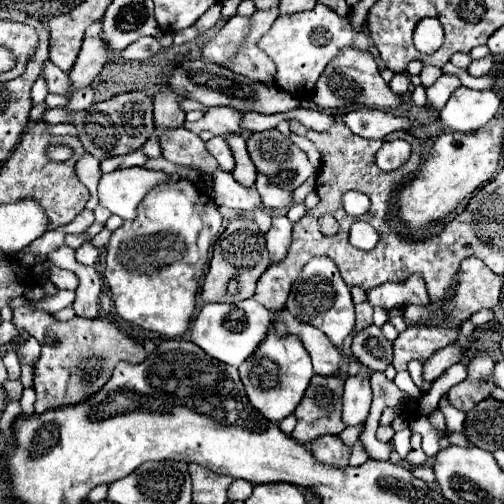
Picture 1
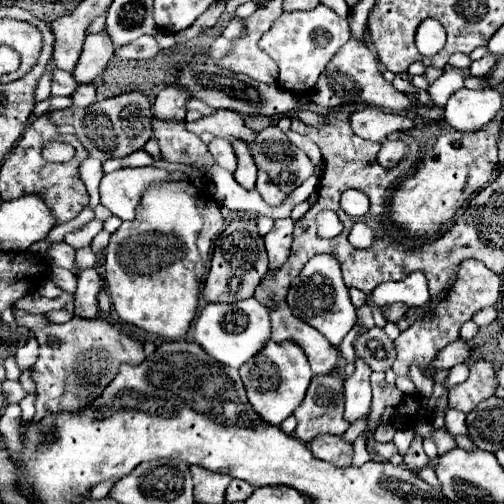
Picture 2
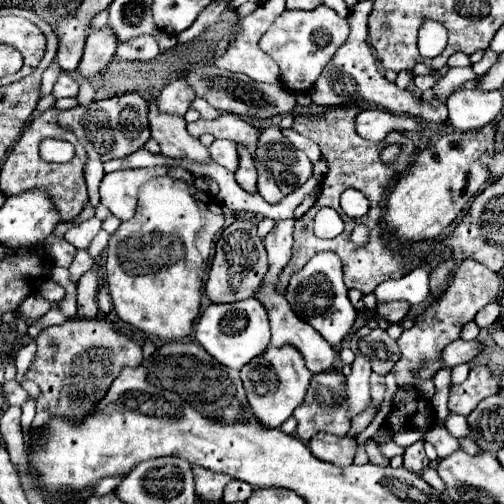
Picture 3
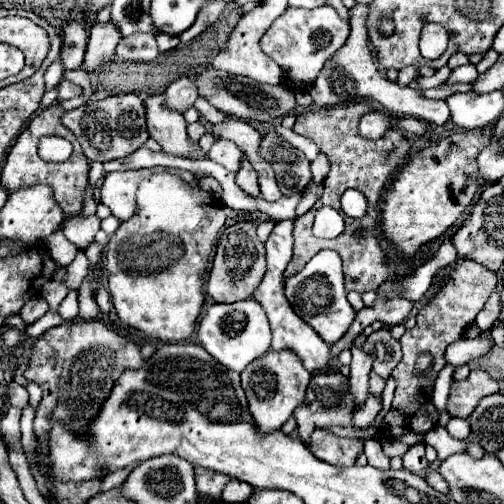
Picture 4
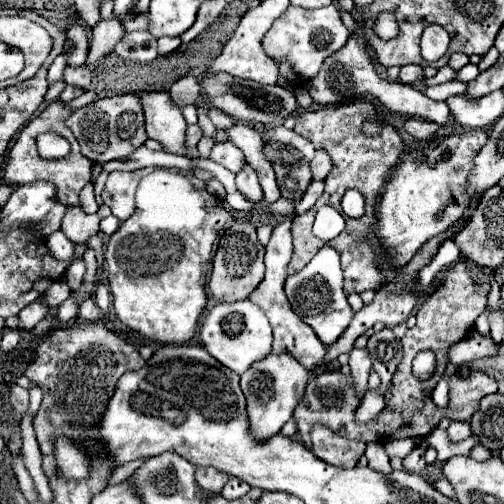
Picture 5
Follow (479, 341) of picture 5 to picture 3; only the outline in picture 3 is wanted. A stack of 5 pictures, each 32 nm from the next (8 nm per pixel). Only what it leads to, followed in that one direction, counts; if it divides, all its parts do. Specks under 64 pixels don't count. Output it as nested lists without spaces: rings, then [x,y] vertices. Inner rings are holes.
[[[456,340],[452,344],[448,344],[444,350],[442,350],[442,368],[454,368],[458,364],[464,364],[464,362],[470,362],[478,352],[480,352],[480,344],[476,340]]]

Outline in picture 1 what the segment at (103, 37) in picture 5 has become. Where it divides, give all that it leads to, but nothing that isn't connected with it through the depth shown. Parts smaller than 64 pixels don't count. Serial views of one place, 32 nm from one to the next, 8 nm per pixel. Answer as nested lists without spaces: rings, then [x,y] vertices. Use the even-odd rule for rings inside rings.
[[[86,38],[72,70],[68,72],[68,76],[70,76],[70,92],[68,94],[90,86],[90,82],[100,74],[106,58],[108,58],[108,50],[106,50],[104,40],[102,38]]]

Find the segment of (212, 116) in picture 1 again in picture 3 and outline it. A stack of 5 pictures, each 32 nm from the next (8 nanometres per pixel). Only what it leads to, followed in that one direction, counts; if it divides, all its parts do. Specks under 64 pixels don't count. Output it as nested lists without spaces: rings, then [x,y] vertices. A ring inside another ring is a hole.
[[[220,112],[218,118],[214,120],[196,120],[192,124],[188,124],[188,132],[192,136],[202,136],[204,132],[210,132],[212,136],[216,138],[228,138],[232,142],[238,142],[238,144],[244,144],[250,154],[254,156],[254,148],[256,148],[256,140],[258,140],[258,130],[254,126],[250,126],[244,118],[236,116],[236,114],[230,114],[230,112]]]

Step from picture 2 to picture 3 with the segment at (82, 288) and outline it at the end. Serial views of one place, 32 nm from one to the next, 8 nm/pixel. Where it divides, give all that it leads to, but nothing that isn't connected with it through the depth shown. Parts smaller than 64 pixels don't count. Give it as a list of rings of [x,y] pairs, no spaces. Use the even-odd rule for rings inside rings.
[[[88,270],[80,282],[78,282],[78,318],[96,318],[98,316],[98,274],[94,270]]]

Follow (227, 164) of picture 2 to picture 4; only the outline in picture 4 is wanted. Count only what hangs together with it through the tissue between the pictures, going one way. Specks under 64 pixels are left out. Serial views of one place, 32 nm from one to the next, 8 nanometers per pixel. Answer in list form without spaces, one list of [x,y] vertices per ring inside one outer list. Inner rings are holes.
[[[216,140],[212,144],[212,150],[208,152],[208,158],[212,158],[214,162],[222,164],[224,168],[228,168],[230,172],[238,172],[240,168],[240,160],[242,160],[242,152],[236,144],[232,144],[230,140]]]

